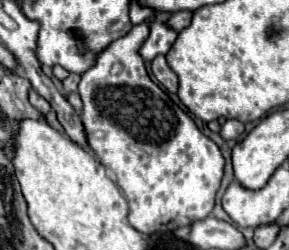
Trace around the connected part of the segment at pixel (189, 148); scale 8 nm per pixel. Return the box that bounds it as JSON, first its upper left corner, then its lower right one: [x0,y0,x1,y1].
[78,20,224,234]

